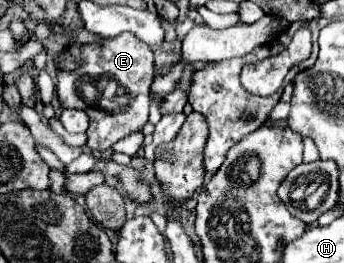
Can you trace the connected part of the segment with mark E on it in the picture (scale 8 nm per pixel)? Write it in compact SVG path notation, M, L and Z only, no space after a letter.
M125 32L109 38L105 46L67 46L67 50L77 56L81 66L73 72L57 72L57 96L63 108L77 108L89 116L85 146L103 152L121 138L141 132L149 120L149 94L155 76L151 48Z

